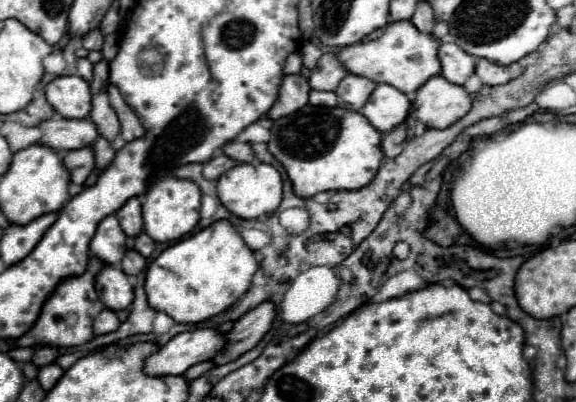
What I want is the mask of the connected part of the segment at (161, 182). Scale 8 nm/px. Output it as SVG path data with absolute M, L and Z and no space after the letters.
M171 175L155 179L153 185L149 185L145 193L145 203L142 204L145 233L159 243L177 241L185 237L199 223L199 205L201 205L201 191L193 181L171 177Z

